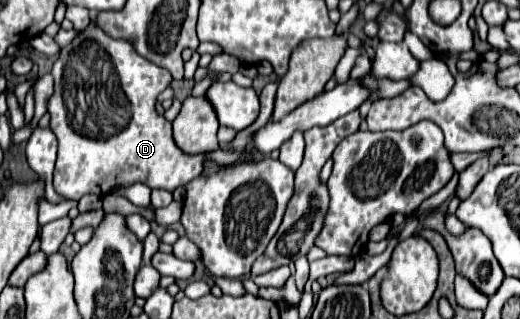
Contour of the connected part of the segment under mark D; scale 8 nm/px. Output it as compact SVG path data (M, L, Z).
M92 17L92 21L90 21L90 25L84 29L84 31L80 31L74 39L72 39L72 43L70 45L66 45L66 47L62 47L62 51L60 51L60 57L58 57L58 61L54 63L54 67L52 67L52 75L54 75L54 95L52 95L52 99L48 101L48 113L52 115L52 119L50 119L50 129L54 131L54 135L56 135L56 139L58 139L58 159L56 159L56 169L54 169L54 189L56 189L56 193L60 195L60 197L64 197L64 199L80 199L80 197L84 197L84 195L88 195L88 193L94 193L94 195L100 195L100 197L104 197L104 195L108 195L112 189L116 189L118 185L132 185L132 183L144 183L144 185L148 185L150 189L166 189L166 191L174 191L176 187L182 187L182 185L186 185L188 181L192 181L192 179L196 179L200 173L202 173L202 165L204 165L204 159L214 159L216 163L220 163L220 165L234 165L234 163L240 163L240 161L250 161L252 159L252 155L250 153L246 153L246 151L236 151L236 153L232 153L232 151L214 151L214 153L210 153L208 157L204 157L204 155L186 155L180 147L176 147L176 143L174 143L174 139L172 139L172 123L170 121L166 121L162 115L158 115L156 113L156 97L170 85L170 81L172 81L172 75L170 75L170 71L166 71L164 67L158 67L158 65L154 65L154 63L150 63L148 59L142 59L142 55L138 55L136 51L134 51L134 45L130 43L130 41L124 41L124 39L114 39L114 37L110 37L110 35L106 35L96 23L94 23L94 17Z

